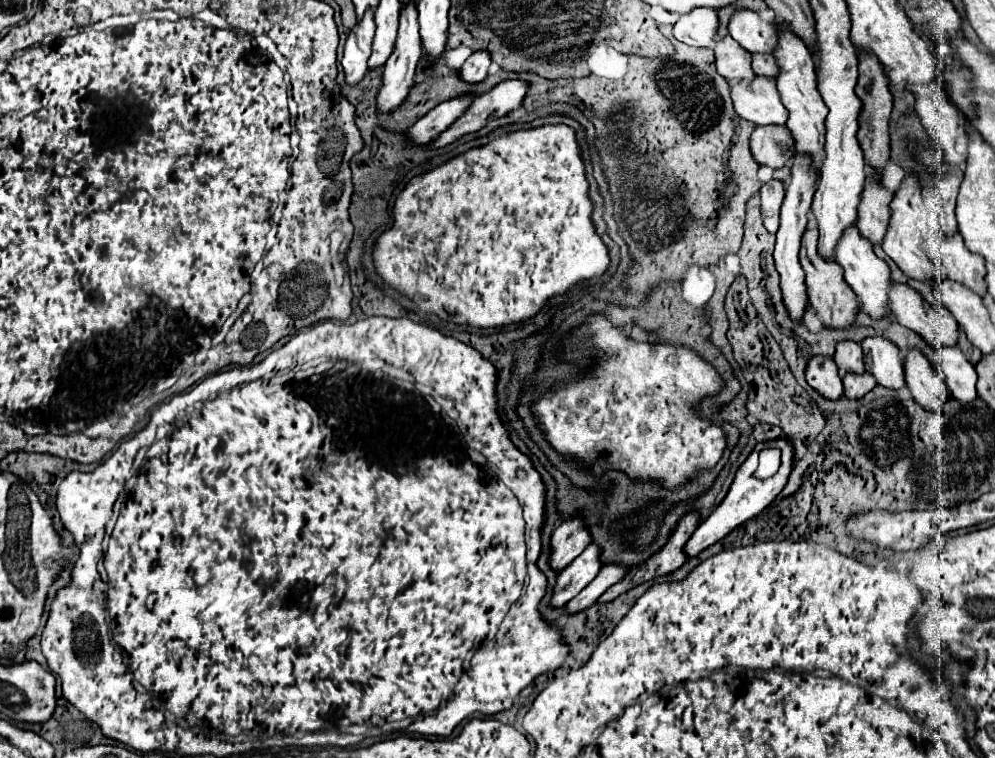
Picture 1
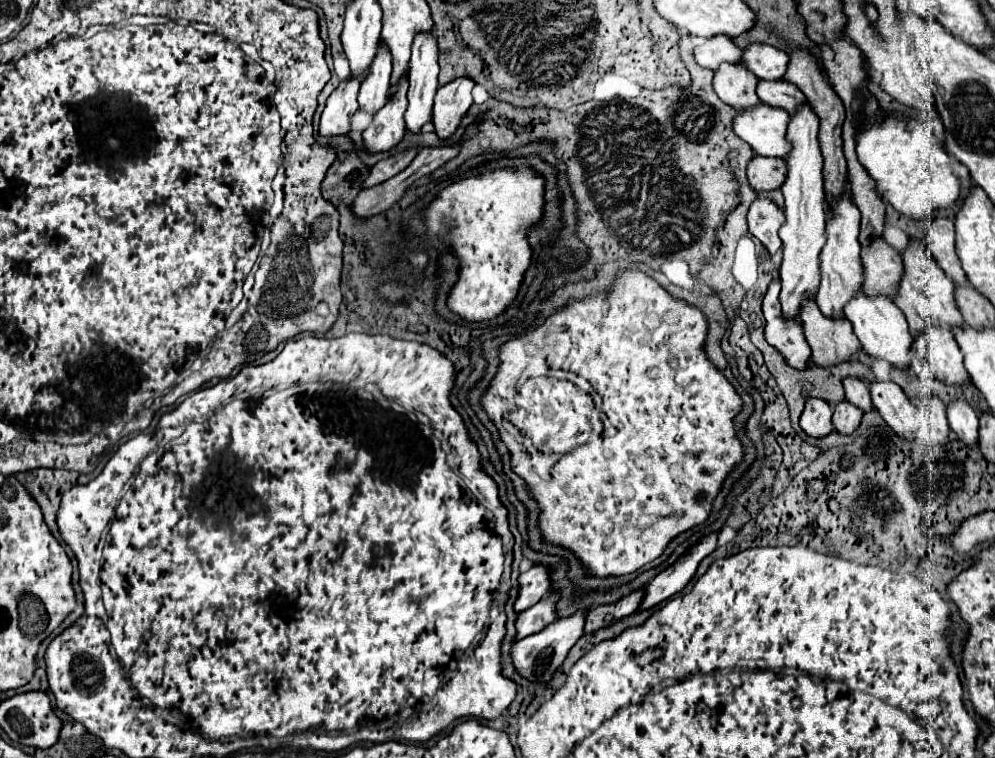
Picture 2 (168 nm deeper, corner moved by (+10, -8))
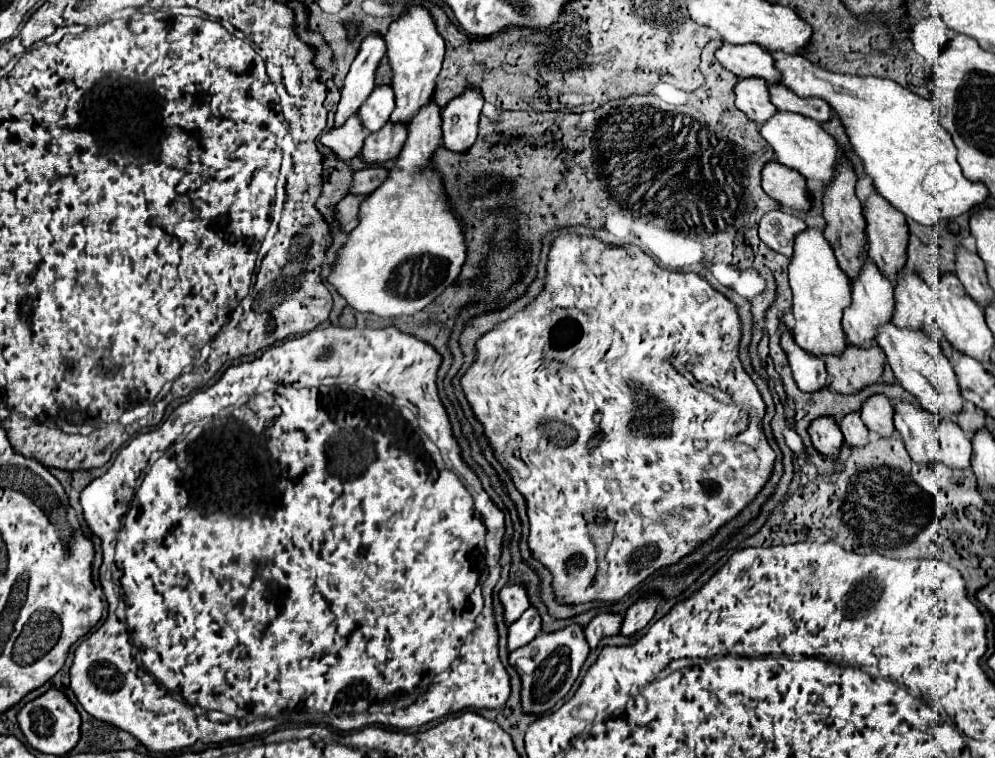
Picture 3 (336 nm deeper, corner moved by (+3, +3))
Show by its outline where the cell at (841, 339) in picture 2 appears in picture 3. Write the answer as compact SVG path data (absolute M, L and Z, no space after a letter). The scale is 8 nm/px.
M847 344L841 354L827 354L825 364L827 386L841 394L853 394L881 378L885 354L879 346Z

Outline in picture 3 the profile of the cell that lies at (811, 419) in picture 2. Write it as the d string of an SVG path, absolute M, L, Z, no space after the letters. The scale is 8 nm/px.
M819 416L811 422L809 434L813 438L813 446L827 454L829 458L835 458L841 444L843 444L843 434L837 426L837 420L833 416Z

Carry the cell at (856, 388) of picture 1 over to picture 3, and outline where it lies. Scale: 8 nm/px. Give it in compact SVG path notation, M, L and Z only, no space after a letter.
M849 412L847 416L843 416L839 420L839 426L845 436L845 442L849 442L851 446L865 446L867 444L869 430L865 428L865 424L861 420L861 412Z

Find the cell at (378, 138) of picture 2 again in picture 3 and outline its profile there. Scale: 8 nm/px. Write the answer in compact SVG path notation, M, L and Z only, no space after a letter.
M391 120L377 132L371 132L363 144L363 160L365 162L385 162L395 158L407 140L407 126L393 124Z

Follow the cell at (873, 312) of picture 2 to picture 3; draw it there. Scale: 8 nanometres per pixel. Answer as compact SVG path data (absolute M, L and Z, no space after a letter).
M891 322L877 326L877 344L883 348L889 366L895 372L895 378L899 384L909 390L917 402L927 408L937 422L941 420L955 420L955 414L961 410L961 392L955 378L955 372L947 360L947 356L941 352L939 344L927 336L923 330L915 328L897 328Z

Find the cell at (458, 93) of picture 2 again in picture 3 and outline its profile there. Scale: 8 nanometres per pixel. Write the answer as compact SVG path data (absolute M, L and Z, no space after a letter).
M467 88L443 108L443 144L453 152L465 152L477 138L477 122L483 96L477 88Z

